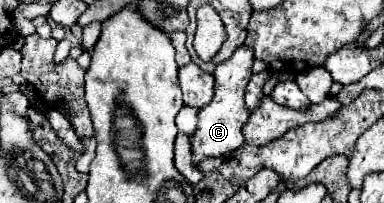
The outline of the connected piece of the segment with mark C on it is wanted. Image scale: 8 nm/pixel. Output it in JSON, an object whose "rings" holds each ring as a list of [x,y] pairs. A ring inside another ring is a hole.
{"rings":[[[238,47],[238,51],[224,63],[220,63],[214,71],[214,97],[208,105],[198,109],[198,127],[190,137],[192,145],[192,163],[198,167],[208,157],[220,157],[236,151],[244,145],[242,125],[248,119],[248,107],[244,103],[244,89],[252,75],[250,65],[254,61],[254,53],[250,47]]]}

